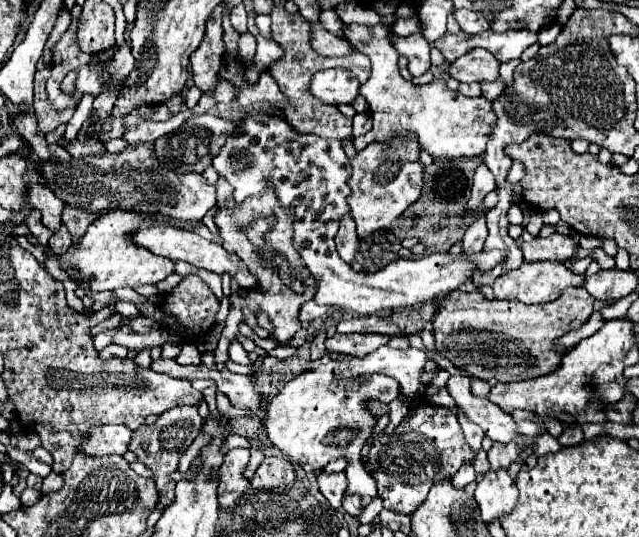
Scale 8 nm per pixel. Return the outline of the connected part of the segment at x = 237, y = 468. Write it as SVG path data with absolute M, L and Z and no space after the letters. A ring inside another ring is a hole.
M232 449L226 453L220 465L220 479L218 479L218 501L220 507L230 507L234 501L250 487L250 483L242 477L242 471L250 459L248 449Z

